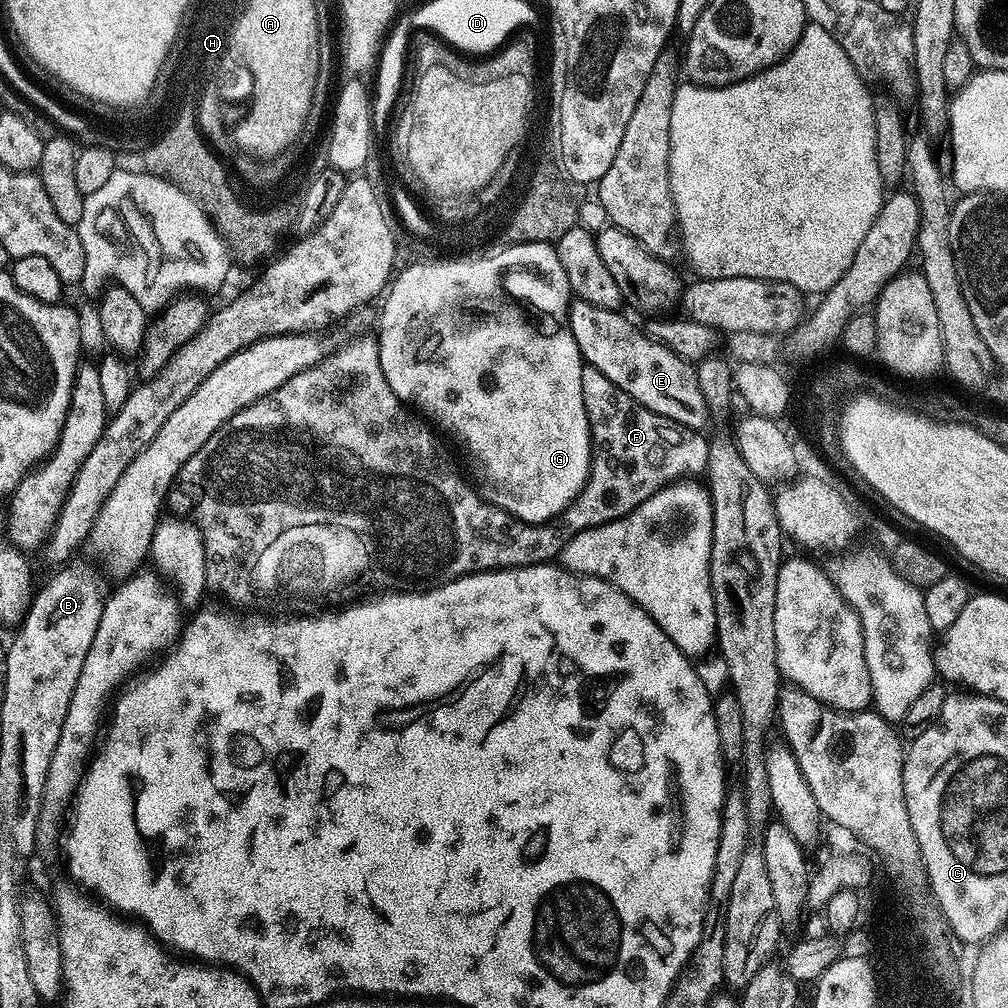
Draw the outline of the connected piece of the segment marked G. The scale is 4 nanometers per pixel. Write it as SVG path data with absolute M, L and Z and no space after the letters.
M532 242L511 247L509 251L503 252L503 255L486 259L480 264L447 264L433 268L412 268L412 271L398 274L396 277L400 282L392 292L383 318L378 321L382 374L386 374L386 382L390 382L390 390L394 390L394 394L409 405L417 404L420 407L418 412L421 417L433 416L436 419L437 429L445 428L446 431L453 432L472 451L473 458L485 468L485 478L492 483L490 500L493 505L524 524L535 526L555 521L557 519L555 516L559 512L561 515L580 495L594 464L592 435L588 429L586 406L582 402L582 370L586 365L578 350L578 342L574 342L574 334L566 323L572 287L566 278L566 270L562 270L558 262L555 247L551 244Z

